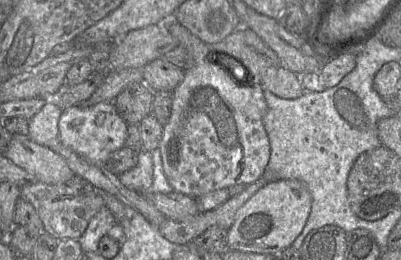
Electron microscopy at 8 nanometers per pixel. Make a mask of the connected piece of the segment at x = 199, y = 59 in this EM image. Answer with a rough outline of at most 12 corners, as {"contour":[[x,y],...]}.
{"contour":[[193,59],[158,147],[173,191],[257,181],[270,159],[262,87]]}

